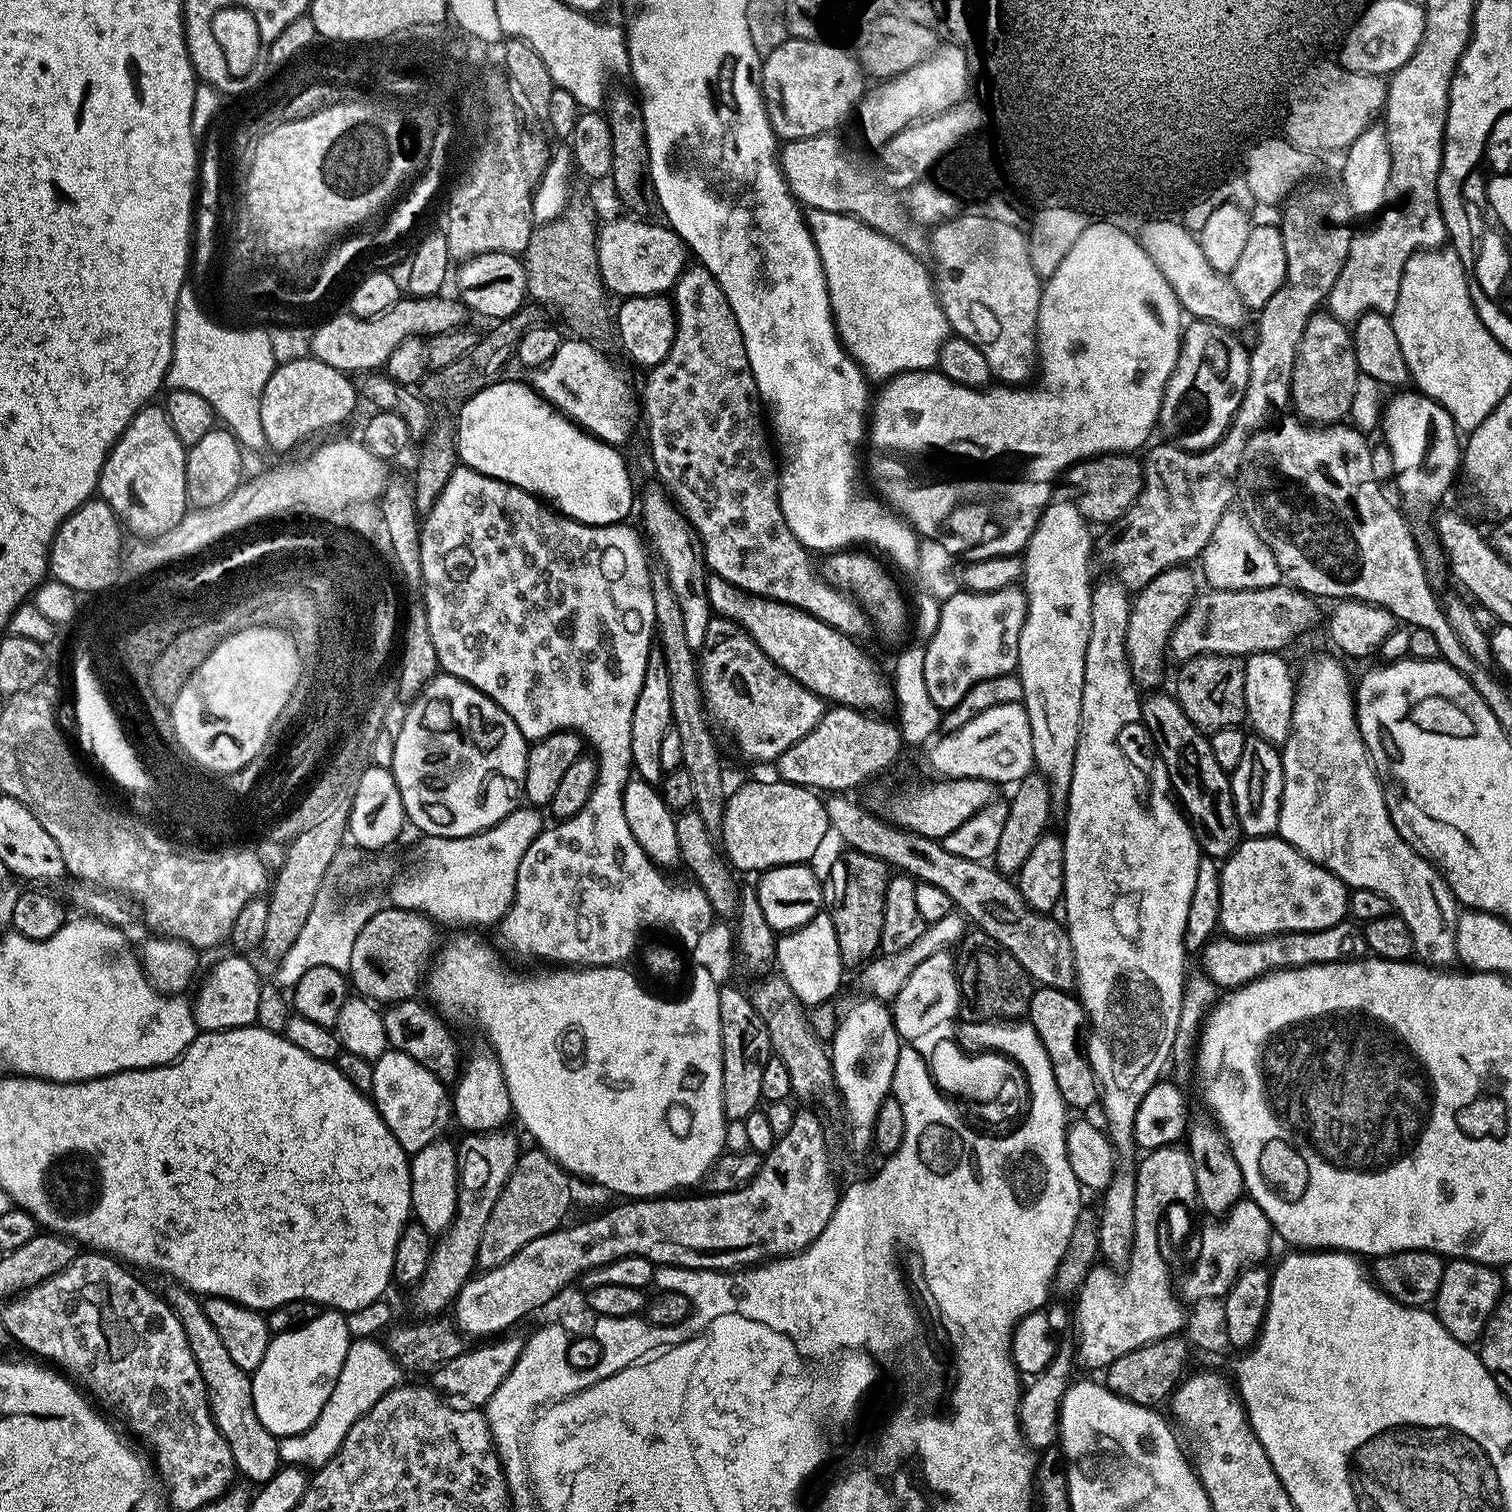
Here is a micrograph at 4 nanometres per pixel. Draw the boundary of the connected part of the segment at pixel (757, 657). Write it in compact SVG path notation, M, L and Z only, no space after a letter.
M721 623L720 632L708 632L704 640L708 645L704 653L699 653L698 667L700 690L703 693L703 707L713 721L717 720L724 728L732 731L734 739L740 743L740 748L752 760L779 761L780 756L790 746L797 744L820 721L826 711L823 699L814 698L813 694L790 677L775 662L763 653L743 628L737 623Z

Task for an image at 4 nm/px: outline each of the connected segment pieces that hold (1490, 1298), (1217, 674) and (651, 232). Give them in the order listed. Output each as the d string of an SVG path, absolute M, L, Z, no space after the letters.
M1452 1258L1445 1263L1434 1311L1442 1326L1446 1326L1448 1333L1458 1338L1458 1342L1472 1346L1480 1340L1487 1320L1506 1288L1496 1272L1499 1271L1493 1265L1479 1264L1473 1260Z
M1194 656L1179 665L1174 699L1190 722L1205 733L1235 728L1246 716L1244 707L1244 666L1235 656Z
M610 218L603 222L597 227L596 230L597 239L596 239L596 254L598 256L598 270L600 272L600 276L602 278L602 283L605 285L605 289L611 293L614 292L617 297L627 298L630 296L654 296L654 295L663 295L668 291L671 291L672 288L676 285L676 280L679 278L681 273L687 267L688 261L688 248L684 241L681 239L679 235L667 225L661 224L644 224L642 222L636 222L634 220L630 220L628 218Z

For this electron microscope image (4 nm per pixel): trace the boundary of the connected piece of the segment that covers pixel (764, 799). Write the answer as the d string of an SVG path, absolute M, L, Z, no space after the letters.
M788 781L743 783L725 801L720 846L735 871L759 874L780 865L805 864L817 854L831 831L824 800L813 789Z

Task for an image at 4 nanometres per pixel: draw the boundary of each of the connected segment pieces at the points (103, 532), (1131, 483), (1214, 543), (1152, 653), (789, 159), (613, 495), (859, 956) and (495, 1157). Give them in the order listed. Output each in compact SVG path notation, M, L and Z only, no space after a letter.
M93 496L82 507L68 515L55 532L48 553L51 577L77 594L108 584L110 574L114 572L114 564L122 560L120 532L122 533L121 523L111 506L98 496Z
M1108 453L1073 467L1070 475L1076 482L1074 499L1085 520L1093 525L1110 524L1119 523L1127 516L1144 485L1144 466L1136 458L1129 453Z
M1230 510L1222 514L1214 534L1210 534L1210 542L1206 542L1198 564L1204 567L1204 576L1208 579L1207 587L1217 592L1275 588L1282 580L1272 548L1255 533L1254 526L1240 510Z
M1184 566L1168 569L1157 580L1152 580L1145 588L1139 589L1131 601L1125 646L1131 667L1137 673L1139 673L1138 671L1148 672L1157 666L1160 654L1165 653L1168 640L1176 629L1176 623L1187 614L1193 604L1198 589L1196 589L1195 578L1187 572L1188 570Z
M828 133L826 135L815 135L814 138L806 138L806 139L798 139L798 140L790 140L787 141L780 150L779 158L780 158L780 168L783 170L784 176L787 178L788 188L791 190L793 196L797 199L797 201L808 207L809 209L820 209L826 210L828 213L846 213L848 215L854 215L857 220L861 220L866 225L870 225L872 229L876 232L882 233L884 236L891 238L898 242L903 246L912 256L919 260L927 259L931 255L931 241L925 228L925 225L922 222L916 220L909 208L909 205L904 202L901 198L903 196L889 181L880 174L881 169L868 158L858 158L854 156L843 144L843 142L838 138L839 135L837 133Z
M501 379L472 395L459 407L454 446L459 461L474 472L494 477L550 503L561 515L580 524L604 527L625 521L632 508L624 458L615 445L597 439L559 409L547 404L528 385Z
M848 850L845 853L841 860L834 861L828 868L828 880L826 876L822 884L824 904L831 915L832 925L840 943L840 956L845 965L860 966L880 948L884 892L888 888L890 868L884 861L875 860L861 852Z
M504 1130L482 1131L464 1137L461 1144L455 1145L456 1215L435 1241L426 1272L413 1291L416 1293L412 1296L412 1304L424 1318L443 1313L440 1311L453 1303L461 1286L473 1275L477 1267L476 1255L482 1242L482 1230L486 1230L486 1218L490 1218L490 1210L494 1210L494 1202L498 1202L498 1194L502 1194L518 1159L516 1140L507 1136Z

